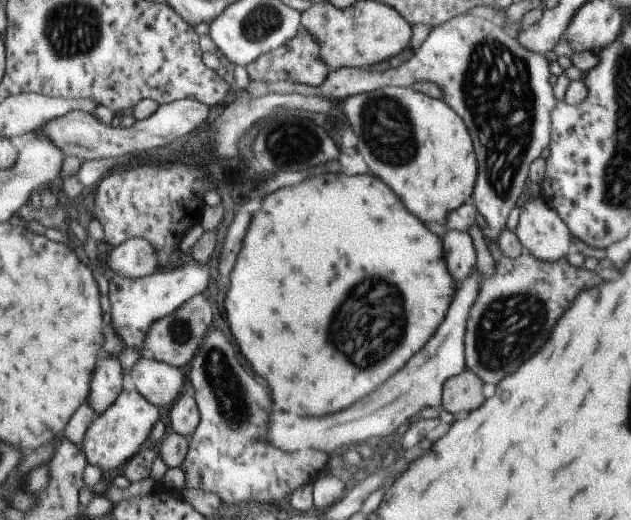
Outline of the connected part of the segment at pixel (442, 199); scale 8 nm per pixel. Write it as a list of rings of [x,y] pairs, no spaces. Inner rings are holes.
[[[387,86],[347,98],[345,113],[359,135],[359,153],[369,163],[371,171],[385,179],[385,183],[405,199],[409,211],[413,211],[421,221],[447,227],[449,214],[472,202],[479,174],[478,155],[465,121],[445,100],[429,97],[412,87]],[[393,133],[401,133],[401,139]]]

